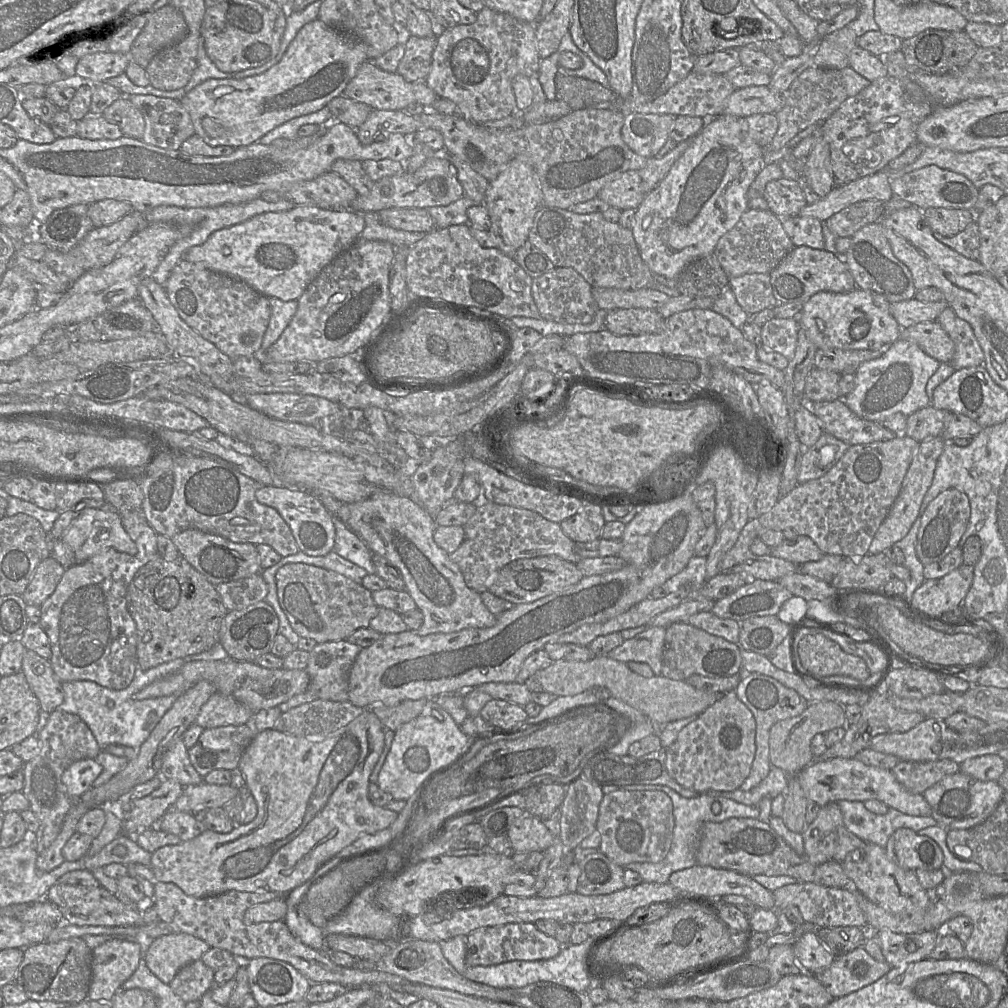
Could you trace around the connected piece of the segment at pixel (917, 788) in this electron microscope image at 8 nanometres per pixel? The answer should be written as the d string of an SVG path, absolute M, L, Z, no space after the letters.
M950 759L930 762L900 761L891 771L908 791L923 794L945 776L957 773L959 767Z

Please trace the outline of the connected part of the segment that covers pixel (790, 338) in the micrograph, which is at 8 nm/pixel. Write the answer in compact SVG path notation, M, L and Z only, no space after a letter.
M773 318L762 327L762 347L793 359L798 342L796 318Z

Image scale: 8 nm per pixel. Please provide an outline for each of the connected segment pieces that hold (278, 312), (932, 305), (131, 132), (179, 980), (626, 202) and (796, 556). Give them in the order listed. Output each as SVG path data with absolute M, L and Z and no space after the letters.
M270 297L269 302L271 315L268 327L263 337L260 352L265 352L279 339L296 313L298 307L297 300L283 301L279 298Z
M914 297L891 303L890 313L903 329L921 322L936 321L948 306L946 300L923 302Z
M121 96L106 108L102 116L116 124L123 136L141 139L145 129L145 119L142 112L136 108L127 96Z
M201 959L193 961L176 974L169 983L173 992L186 1003L200 1000L214 986L215 971Z
M628 170L604 186L597 197L620 210L637 209L645 194L638 170Z
M798 535L793 540L785 539L779 546L771 548L771 554L797 565L819 561L824 556L818 545L806 535Z

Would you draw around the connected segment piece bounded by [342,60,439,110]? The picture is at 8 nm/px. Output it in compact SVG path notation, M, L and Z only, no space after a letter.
M373 61L362 63L356 75L346 86L344 96L370 106L373 110L405 110L414 105L432 107L439 98L424 81L408 82L397 72L381 70Z

